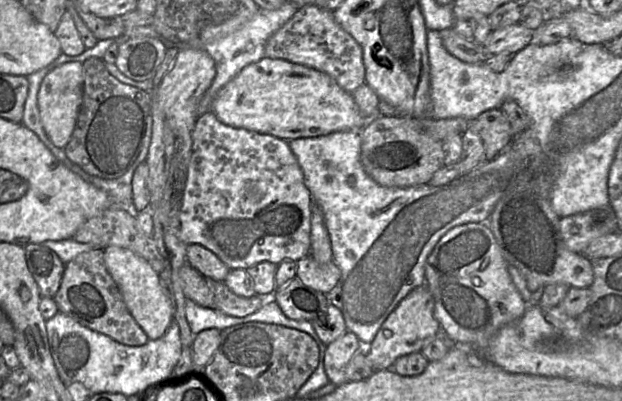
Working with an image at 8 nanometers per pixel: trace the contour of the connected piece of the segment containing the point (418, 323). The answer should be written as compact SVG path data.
M424 284L412 290L388 315L374 340L366 347L366 357L374 371L392 369L399 357L420 352L440 332L440 324L434 316L434 299Z

